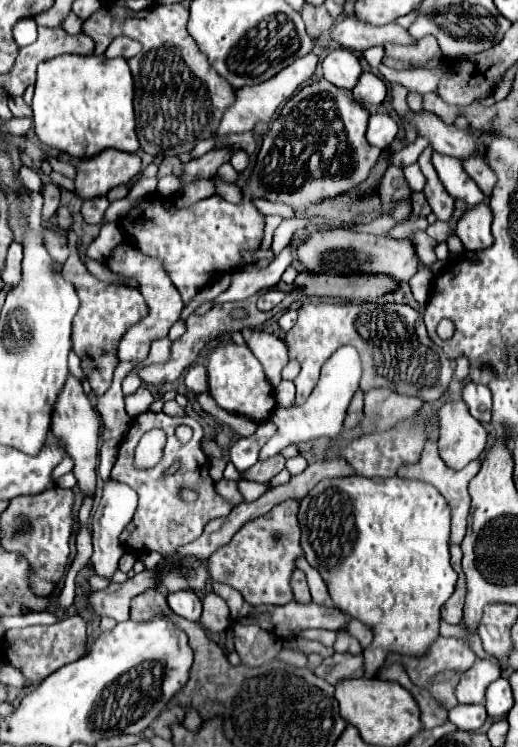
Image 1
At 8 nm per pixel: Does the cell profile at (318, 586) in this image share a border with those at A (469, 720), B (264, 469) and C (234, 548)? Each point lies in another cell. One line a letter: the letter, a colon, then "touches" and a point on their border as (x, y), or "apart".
A: apart
B: apart
C: touches (296, 558)

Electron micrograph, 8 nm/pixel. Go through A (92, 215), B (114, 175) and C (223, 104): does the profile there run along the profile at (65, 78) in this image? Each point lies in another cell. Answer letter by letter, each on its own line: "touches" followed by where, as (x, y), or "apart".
A: apart
B: touches (106, 149)
C: touches (133, 104)

